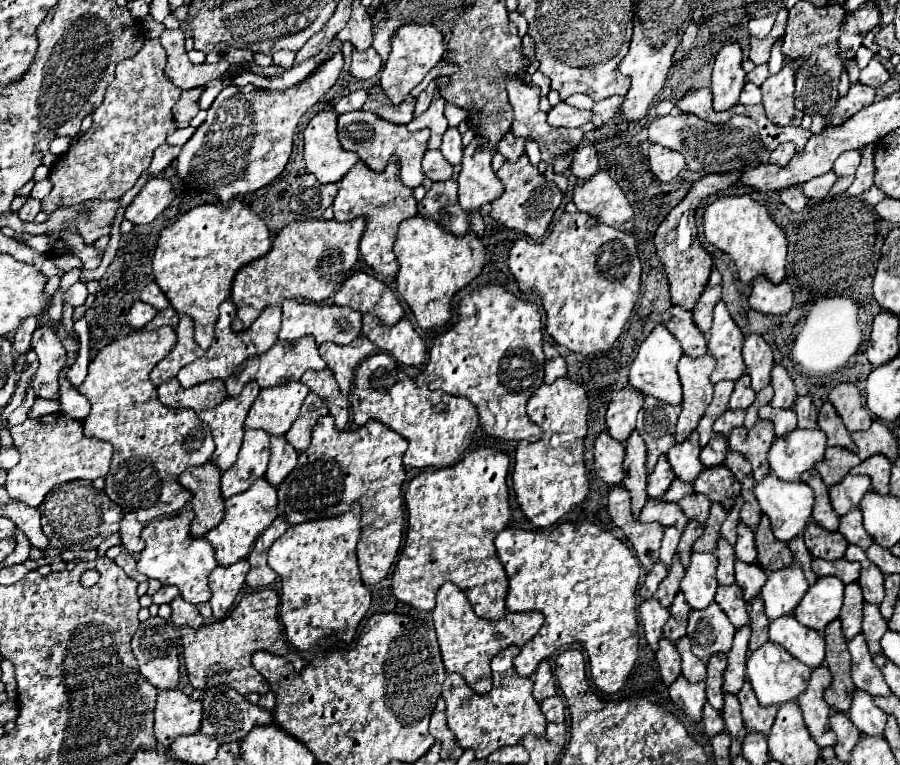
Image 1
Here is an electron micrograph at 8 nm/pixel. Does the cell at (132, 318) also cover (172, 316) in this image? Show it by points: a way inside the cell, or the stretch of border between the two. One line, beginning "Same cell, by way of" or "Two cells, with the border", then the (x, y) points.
Two cells, with the border (143, 330), (143, 328), (146, 327), (148, 323), (151, 323), (158, 316), (159, 312)

